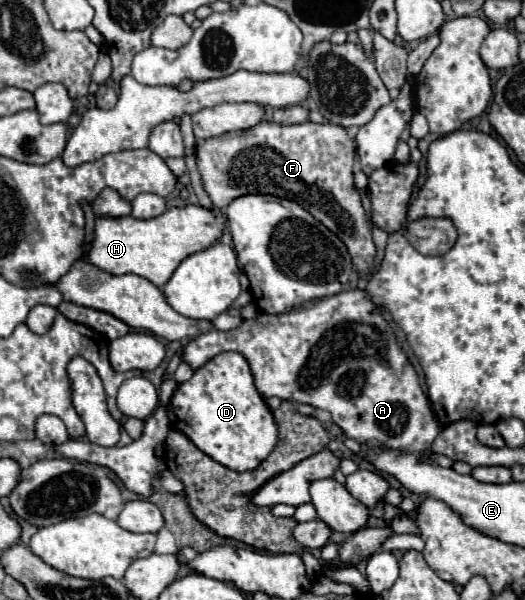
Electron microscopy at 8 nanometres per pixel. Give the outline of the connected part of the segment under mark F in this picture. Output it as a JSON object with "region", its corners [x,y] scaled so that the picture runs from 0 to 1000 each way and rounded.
{"region":[[[499,202],[499,208],[484,215],[427,222],[385,235],[373,252],[373,275],[389,315],[415,348],[434,345],[461,325],[488,322],[568,338],[651,398],[682,458],[693,462],[712,442],[716,408],[709,402],[697,352],[686,338],[686,322],[670,298],[674,255],[674,235],[659,225],[655,212],[594,202],[575,208],[522,208],[518,202]]]}

